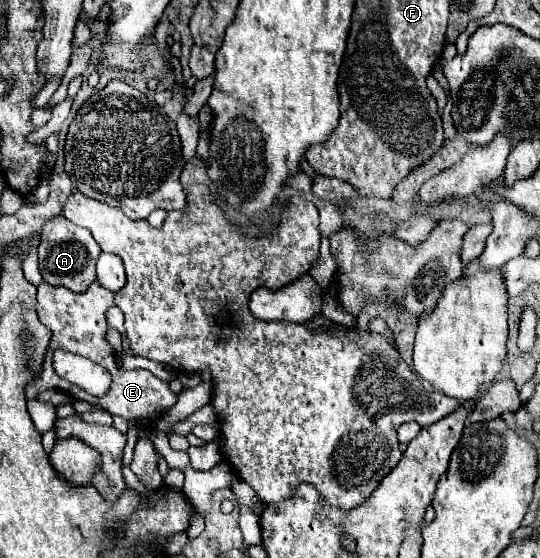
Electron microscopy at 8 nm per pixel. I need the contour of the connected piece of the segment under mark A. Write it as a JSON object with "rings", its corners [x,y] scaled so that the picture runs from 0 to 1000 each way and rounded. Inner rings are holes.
{"rings":[[[106,387],[83,398],[69,452],[72,452],[72,487],[80,502],[98,513],[120,513],[135,523],[157,523],[161,513],[176,502],[176,470],[187,455],[187,444],[161,409],[139,405],[120,387]]]}

